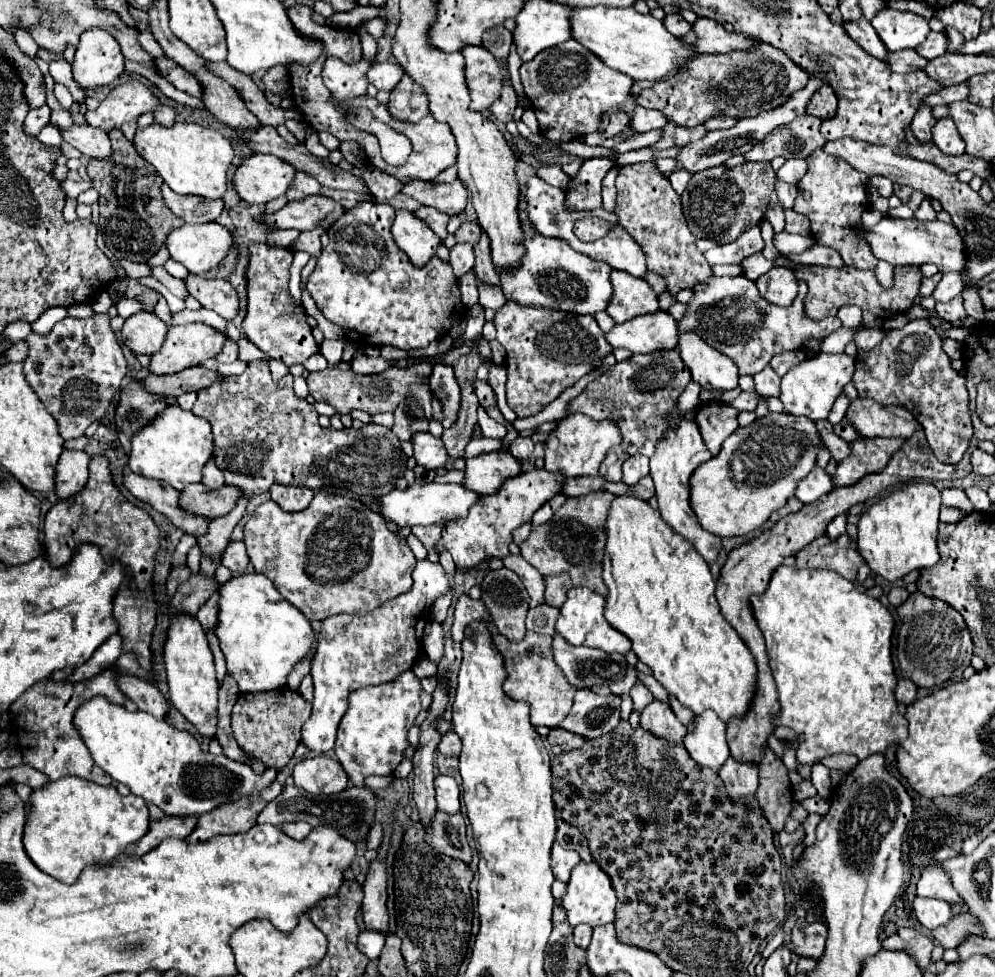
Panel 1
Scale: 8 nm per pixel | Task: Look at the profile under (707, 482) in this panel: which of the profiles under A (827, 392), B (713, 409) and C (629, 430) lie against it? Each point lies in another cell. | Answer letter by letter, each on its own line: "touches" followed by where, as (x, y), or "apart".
A: touches (801, 415)
B: touches (724, 441)
C: apart

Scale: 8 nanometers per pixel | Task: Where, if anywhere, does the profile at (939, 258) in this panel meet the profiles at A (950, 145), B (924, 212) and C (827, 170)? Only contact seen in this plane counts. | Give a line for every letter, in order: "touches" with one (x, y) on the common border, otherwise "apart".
A: apart
B: touches (924, 220)
C: touches (868, 242)

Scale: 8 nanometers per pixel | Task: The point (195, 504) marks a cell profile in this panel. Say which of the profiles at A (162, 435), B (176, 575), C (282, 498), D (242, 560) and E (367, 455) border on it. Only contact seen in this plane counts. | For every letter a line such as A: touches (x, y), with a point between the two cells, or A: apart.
A: touches (189, 484)
B: apart
C: apart
D: apart
E: touches (238, 486)

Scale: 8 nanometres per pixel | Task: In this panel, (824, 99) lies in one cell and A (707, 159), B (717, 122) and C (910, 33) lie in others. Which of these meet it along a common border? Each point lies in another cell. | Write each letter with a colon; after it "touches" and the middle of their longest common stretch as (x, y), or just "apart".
A: touches (812, 98)
B: apart
C: apart

